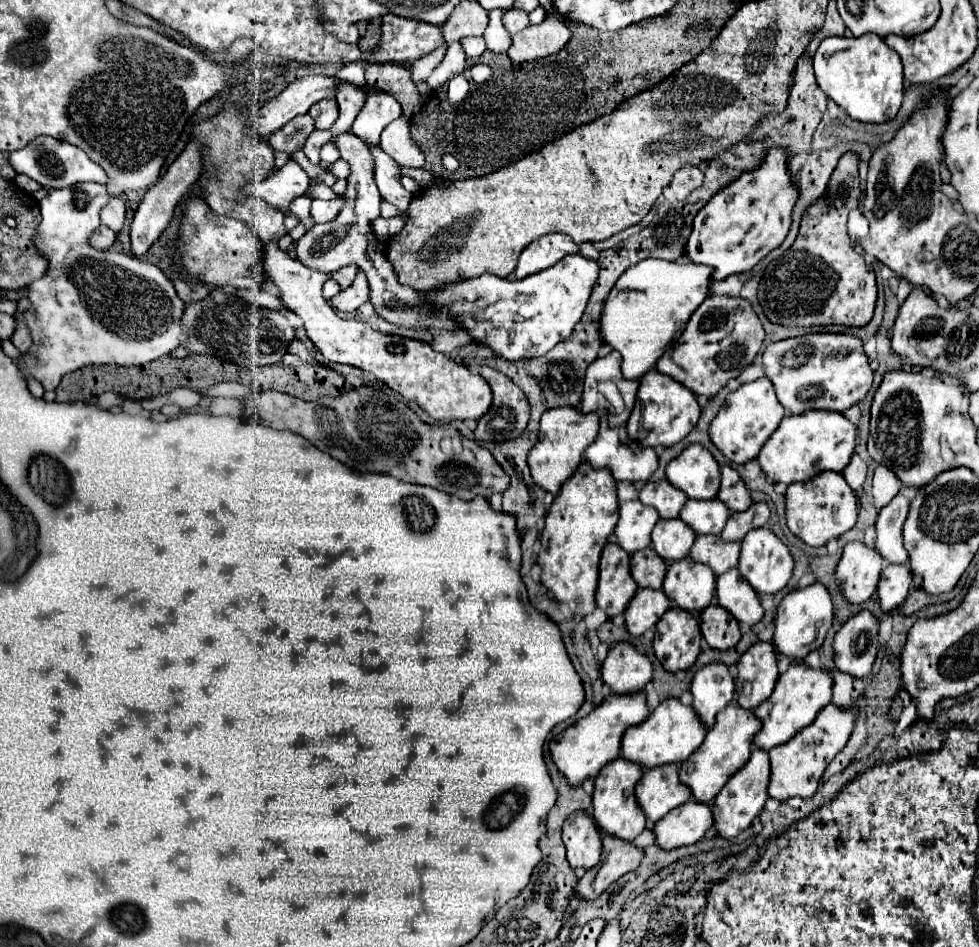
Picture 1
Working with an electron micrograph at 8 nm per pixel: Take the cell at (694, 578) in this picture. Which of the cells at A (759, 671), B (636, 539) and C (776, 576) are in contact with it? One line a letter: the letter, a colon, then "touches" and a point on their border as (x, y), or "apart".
A: apart
B: apart
C: apart

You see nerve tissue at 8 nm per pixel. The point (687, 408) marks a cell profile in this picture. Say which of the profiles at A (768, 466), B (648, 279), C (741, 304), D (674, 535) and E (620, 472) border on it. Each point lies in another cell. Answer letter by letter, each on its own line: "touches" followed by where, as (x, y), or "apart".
A: apart
B: touches (647, 372)
C: touches (676, 380)
D: apart
E: touches (634, 440)

